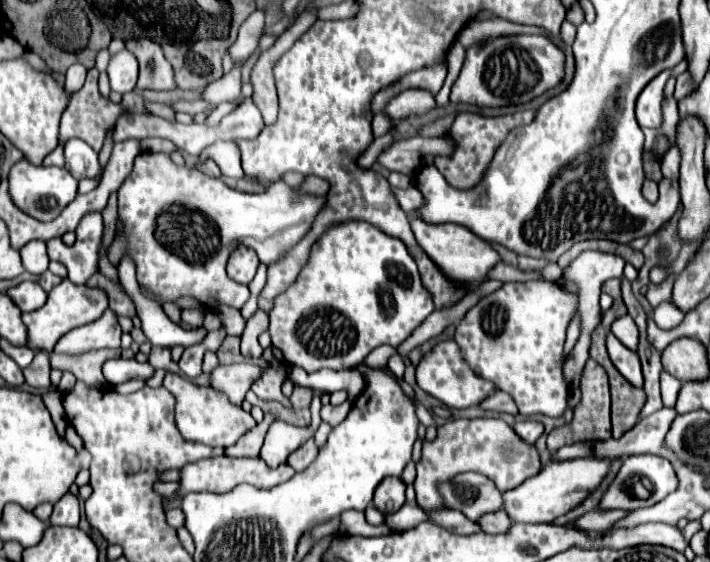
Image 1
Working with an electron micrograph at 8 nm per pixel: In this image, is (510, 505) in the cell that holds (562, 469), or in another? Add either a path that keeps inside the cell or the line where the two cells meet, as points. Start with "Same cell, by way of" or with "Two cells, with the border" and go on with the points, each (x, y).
Same cell, by way of (541, 499)

